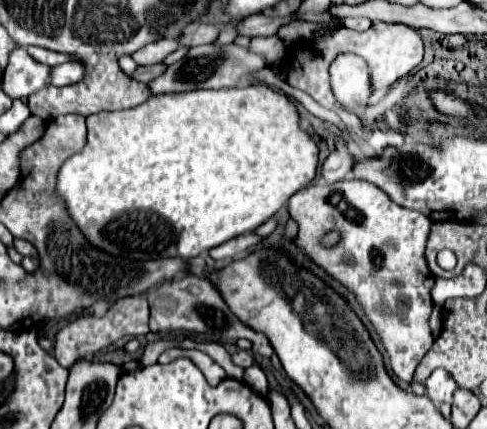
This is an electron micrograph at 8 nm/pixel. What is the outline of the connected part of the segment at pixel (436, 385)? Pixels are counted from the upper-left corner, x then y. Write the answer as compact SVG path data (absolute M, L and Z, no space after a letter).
M435 369L429 375L425 387L427 387L427 397L439 407L441 403L451 403L453 393L457 389L457 383L445 369Z

